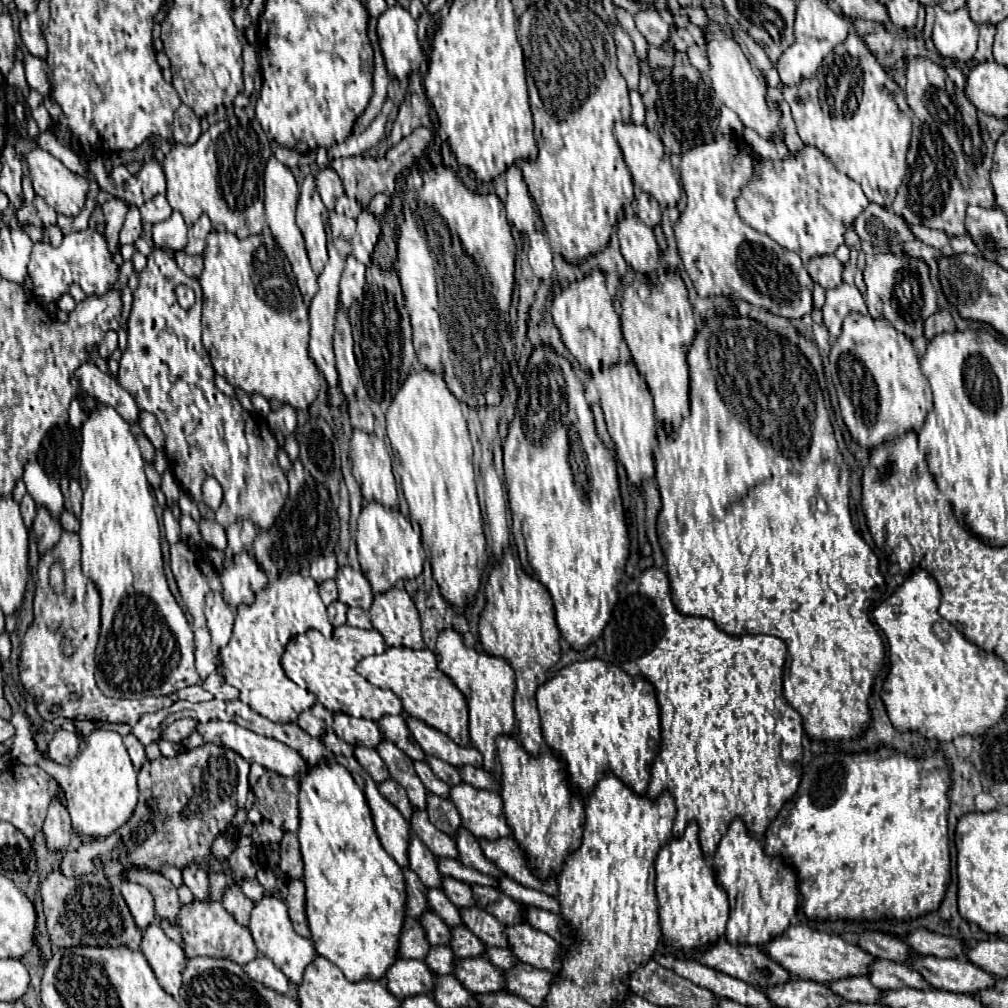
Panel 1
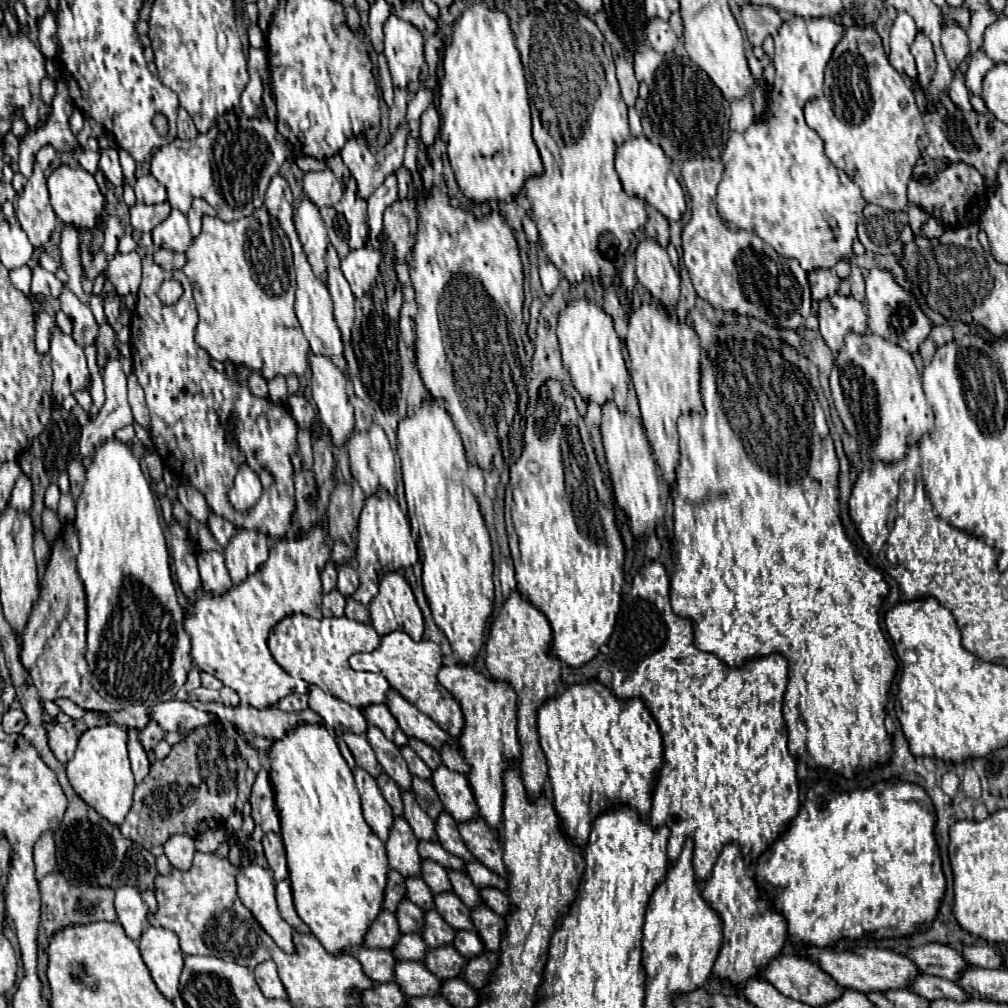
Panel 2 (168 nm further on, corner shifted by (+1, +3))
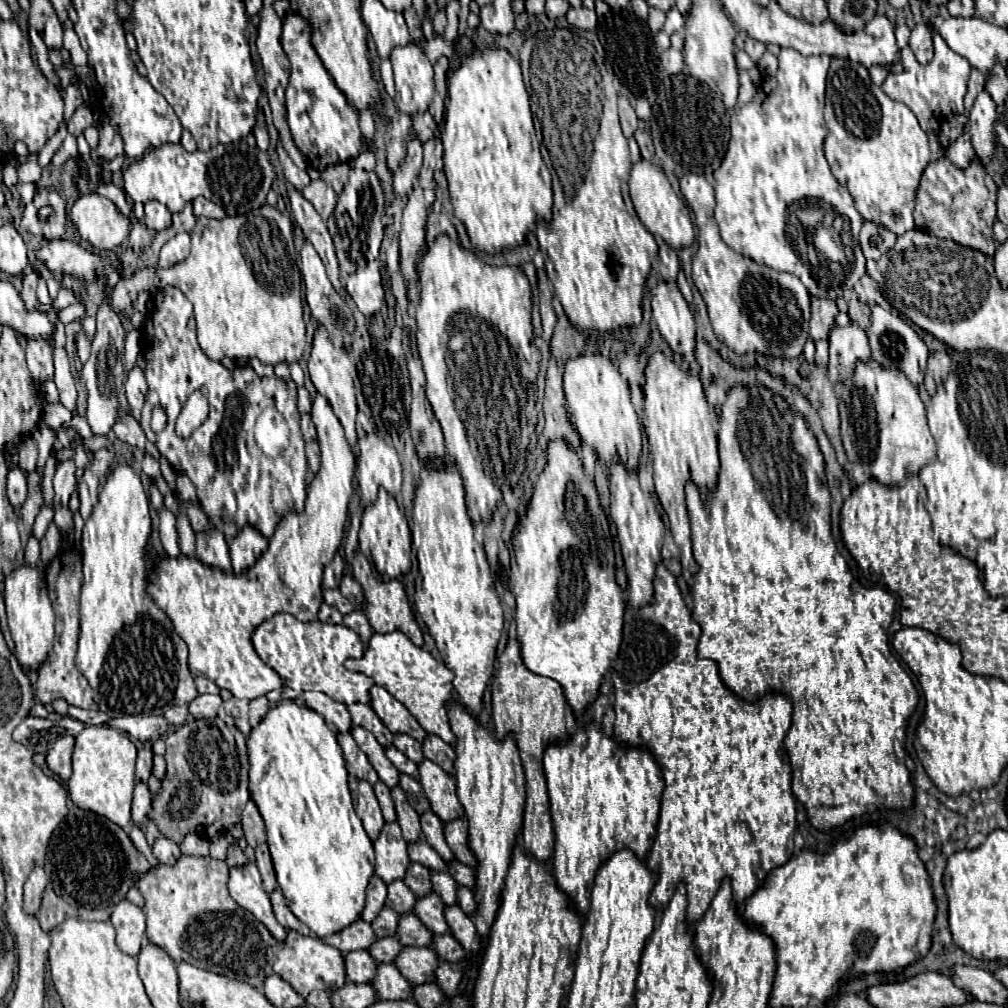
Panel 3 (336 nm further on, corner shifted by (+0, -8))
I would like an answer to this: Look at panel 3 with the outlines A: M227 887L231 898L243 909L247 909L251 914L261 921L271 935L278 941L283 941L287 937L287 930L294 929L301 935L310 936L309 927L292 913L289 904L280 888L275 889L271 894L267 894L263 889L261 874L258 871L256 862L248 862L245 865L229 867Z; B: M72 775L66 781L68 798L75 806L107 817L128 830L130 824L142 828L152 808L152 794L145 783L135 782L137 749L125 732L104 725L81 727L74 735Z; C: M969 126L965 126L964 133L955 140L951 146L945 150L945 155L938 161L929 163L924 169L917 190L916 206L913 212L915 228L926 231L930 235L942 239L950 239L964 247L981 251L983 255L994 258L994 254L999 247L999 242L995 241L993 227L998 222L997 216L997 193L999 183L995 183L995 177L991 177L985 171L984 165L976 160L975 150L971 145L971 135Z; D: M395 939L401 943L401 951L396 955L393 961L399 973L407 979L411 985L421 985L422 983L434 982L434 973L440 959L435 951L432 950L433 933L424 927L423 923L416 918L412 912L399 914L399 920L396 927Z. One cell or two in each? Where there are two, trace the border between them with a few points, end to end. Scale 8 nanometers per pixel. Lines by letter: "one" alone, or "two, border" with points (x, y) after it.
A: two, border (269, 894), (272, 913), (286, 930)
B: two, border (136, 782), (130, 806), (130, 821), (132, 823)
C: two, border (943, 156), (946, 156), (958, 168), (965, 168), (975, 159)
D: two, border (402, 946), (417, 946), (431, 946)

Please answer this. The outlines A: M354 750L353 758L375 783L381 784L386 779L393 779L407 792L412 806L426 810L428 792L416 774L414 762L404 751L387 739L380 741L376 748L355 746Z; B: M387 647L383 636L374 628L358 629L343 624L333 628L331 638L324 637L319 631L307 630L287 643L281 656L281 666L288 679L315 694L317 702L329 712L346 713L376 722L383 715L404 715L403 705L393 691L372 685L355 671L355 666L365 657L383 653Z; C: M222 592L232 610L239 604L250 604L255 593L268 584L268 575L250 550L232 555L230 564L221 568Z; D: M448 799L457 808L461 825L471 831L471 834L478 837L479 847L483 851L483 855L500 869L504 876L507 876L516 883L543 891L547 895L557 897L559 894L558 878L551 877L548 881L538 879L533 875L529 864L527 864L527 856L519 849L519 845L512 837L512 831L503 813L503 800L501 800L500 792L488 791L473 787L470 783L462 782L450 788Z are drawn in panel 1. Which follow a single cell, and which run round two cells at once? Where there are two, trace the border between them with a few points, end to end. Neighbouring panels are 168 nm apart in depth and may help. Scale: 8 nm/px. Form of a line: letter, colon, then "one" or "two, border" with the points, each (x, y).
A: two, border (376, 748), (376, 752), (388, 770), (390, 777)
B: one
C: one
D: two, border (511, 836), (499, 836), (492, 839), (478, 838)

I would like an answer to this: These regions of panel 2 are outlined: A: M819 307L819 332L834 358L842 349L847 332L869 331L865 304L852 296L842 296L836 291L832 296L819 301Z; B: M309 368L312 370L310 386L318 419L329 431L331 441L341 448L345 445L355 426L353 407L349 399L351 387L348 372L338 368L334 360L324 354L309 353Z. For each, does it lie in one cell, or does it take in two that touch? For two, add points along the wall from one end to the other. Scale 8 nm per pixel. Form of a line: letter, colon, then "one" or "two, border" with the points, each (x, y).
A: one
B: one

